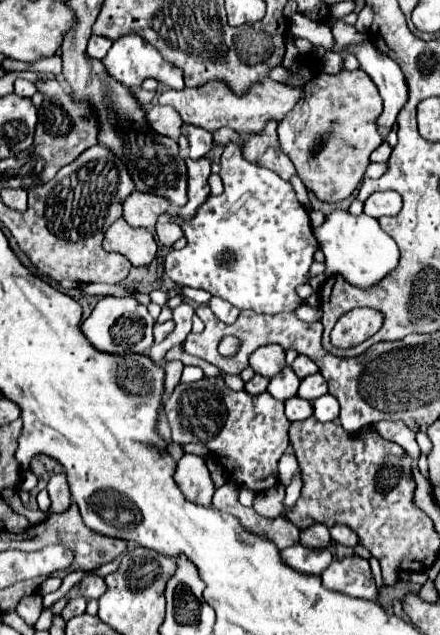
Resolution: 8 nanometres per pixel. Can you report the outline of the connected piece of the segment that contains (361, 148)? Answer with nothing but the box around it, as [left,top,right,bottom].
[278,71,382,201]

